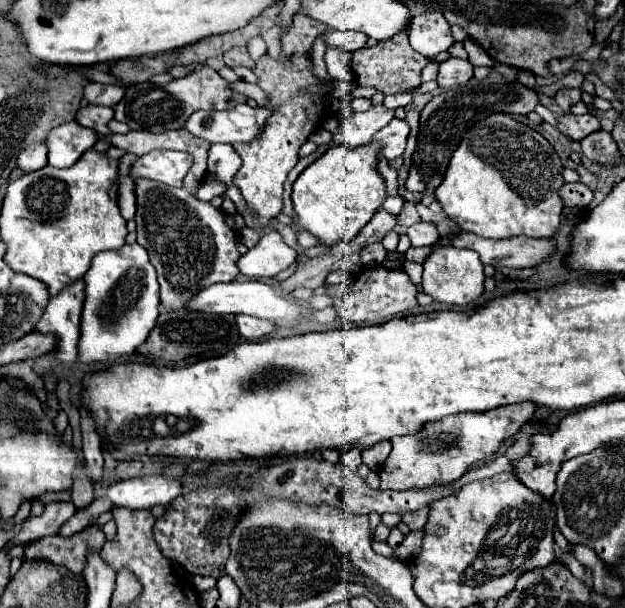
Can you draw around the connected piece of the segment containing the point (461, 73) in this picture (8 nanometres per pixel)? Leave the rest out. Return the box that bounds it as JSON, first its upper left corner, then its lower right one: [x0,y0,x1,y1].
[438,58,472,88]

